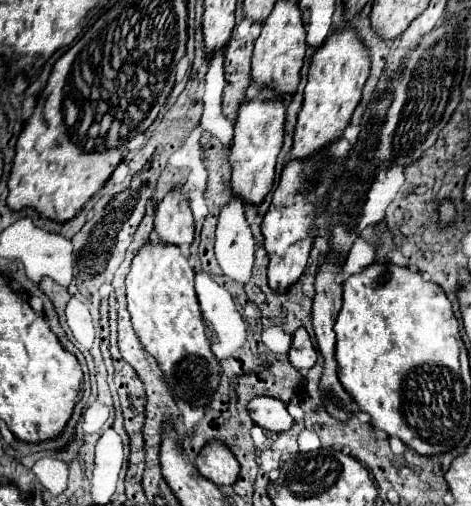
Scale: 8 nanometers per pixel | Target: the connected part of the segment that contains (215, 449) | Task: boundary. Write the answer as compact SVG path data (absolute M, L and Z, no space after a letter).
M207 442L195 460L197 470L217 486L231 486L237 480L239 466L225 442Z

